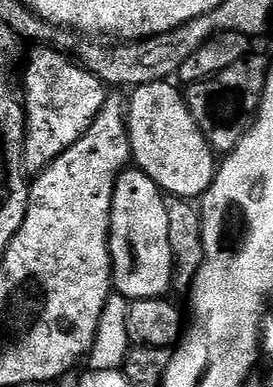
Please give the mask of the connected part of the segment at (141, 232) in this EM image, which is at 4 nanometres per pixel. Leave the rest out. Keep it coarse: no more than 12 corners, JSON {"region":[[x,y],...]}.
{"region":[[135,168],[116,182],[108,251],[115,293],[173,289],[164,197]]}

